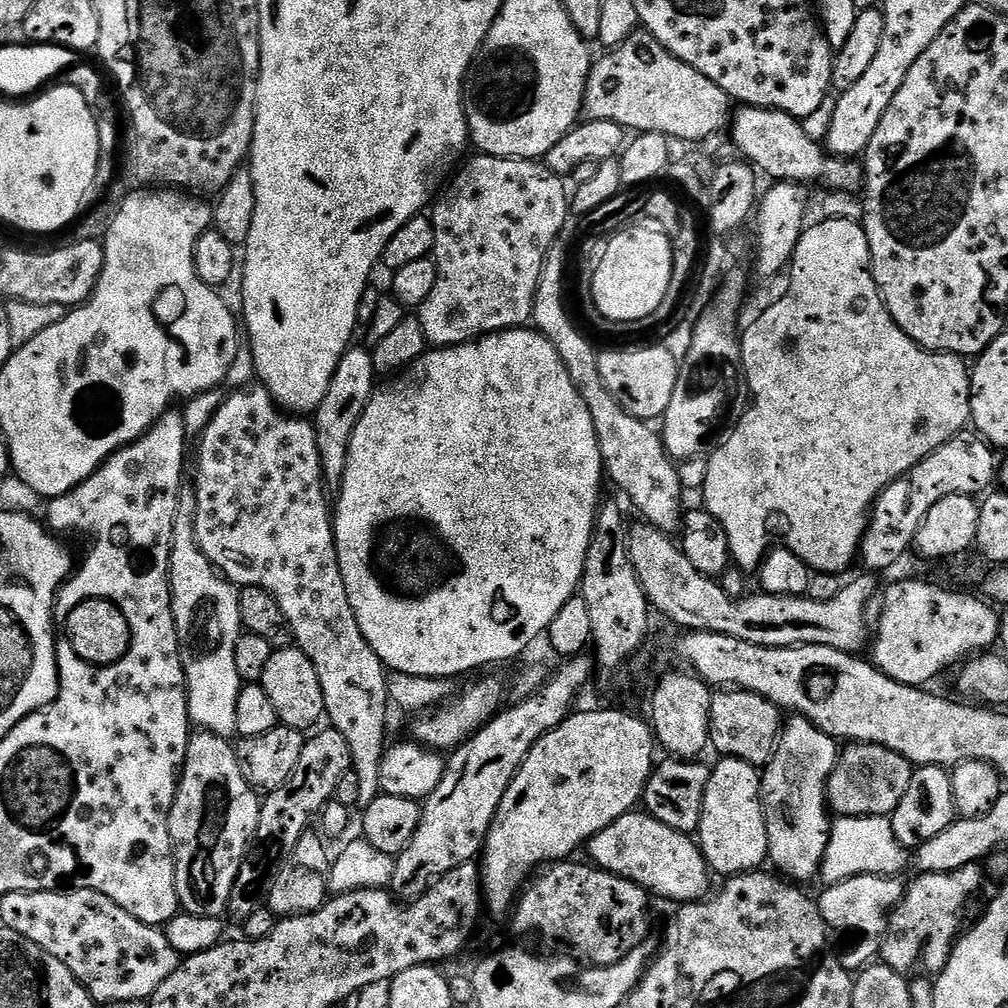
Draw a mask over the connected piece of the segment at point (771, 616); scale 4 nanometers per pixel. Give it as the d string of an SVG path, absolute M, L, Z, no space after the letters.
M643 522L633 523L628 534L628 549L630 550L630 562L636 571L636 577L640 579L640 585L648 595L649 605L656 608L668 620L673 620L680 630L690 632L709 632L710 634L726 634L730 638L738 638L742 642L750 642L754 646L764 648L797 648L803 644L814 646L830 646L834 650L842 650L853 654L860 654L870 644L870 620L868 624L868 607L872 599L877 599L877 577L872 574L863 574L857 580L852 580L841 587L836 597L830 598L830 602L814 602L802 596L770 596L759 594L752 596L745 594L740 600L732 600L722 590L722 586L713 577L694 570L690 558L686 558L683 547L676 544L671 535L660 532L654 526Z

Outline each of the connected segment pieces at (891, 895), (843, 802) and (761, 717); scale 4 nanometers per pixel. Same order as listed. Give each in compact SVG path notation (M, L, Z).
M855 876L827 885L823 889L825 892L818 896L820 912L829 929L833 933L845 932L848 936L856 936L856 945L845 956L839 957L840 964L848 972L859 973L880 956L880 948L888 935L890 917L903 900L905 887L905 881L894 876Z
M849 743L839 753L828 779L828 807L836 816L891 817L910 786L913 771L909 760L894 754L894 750L886 750L886 746Z
M720 690L710 702L710 744L720 751L721 757L733 756L742 762L750 762L754 767L763 769L770 763L780 740L782 712L753 692L739 690Z

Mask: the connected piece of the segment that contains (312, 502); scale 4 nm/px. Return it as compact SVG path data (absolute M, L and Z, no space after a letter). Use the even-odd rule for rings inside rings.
M245 386L229 391L227 394L229 396L225 395L221 399L214 418L210 418L210 422L198 436L200 449L196 452L196 485L194 485L196 494L194 534L196 541L200 547L200 552L206 556L225 580L232 581L240 588L266 590L278 602L278 606L288 623L288 629L292 631L295 647L300 648L302 654L306 654L306 658L310 658L310 662L314 662L314 674L318 674L318 682L322 686L322 694L324 695L324 716L327 723L336 728L338 734L342 734L342 738L346 738L346 742L350 746L352 771L358 774L358 805L363 809L370 806L370 802L374 802L376 796L381 795L380 771L382 770L382 758L386 751L384 735L388 732L384 723L388 720L388 708L390 709L388 676L384 663L378 658L378 654L374 654L374 650L366 642L366 638L354 618L354 610L350 606L350 598L346 594L346 582L342 582L342 570L338 566L338 554L336 553L334 516L330 511L330 500L324 497L326 485L320 465L320 455L318 454L316 429L311 419L301 418L296 414L285 414L263 386Z

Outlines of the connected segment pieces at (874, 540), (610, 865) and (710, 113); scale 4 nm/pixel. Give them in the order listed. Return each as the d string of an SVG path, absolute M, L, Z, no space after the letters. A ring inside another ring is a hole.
M965 430L950 438L934 454L930 454L918 466L914 466L902 478L876 499L870 509L868 529L860 544L859 559L869 573L881 574L892 568L915 545L916 535L930 510L942 498L951 496L979 497L993 487L996 471L1000 468L997 449L993 448L979 432Z
M633 810L622 814L606 830L594 834L594 838L586 845L587 859L603 872L612 872L615 876L626 878L634 882L639 888L644 888L653 897L661 896L664 900L676 900L677 905L691 904L693 900L703 900L709 895L708 876L710 869L704 856L700 853L700 845L687 832L679 832L662 822L658 818L649 816L643 810Z
M637 30L626 42L603 53L605 56L595 61L588 75L584 91L583 115L590 120L605 120L619 124L633 133L660 132L664 136L676 140L708 140L720 127L730 120L730 97L706 74L698 74L694 66L674 58L649 32Z

